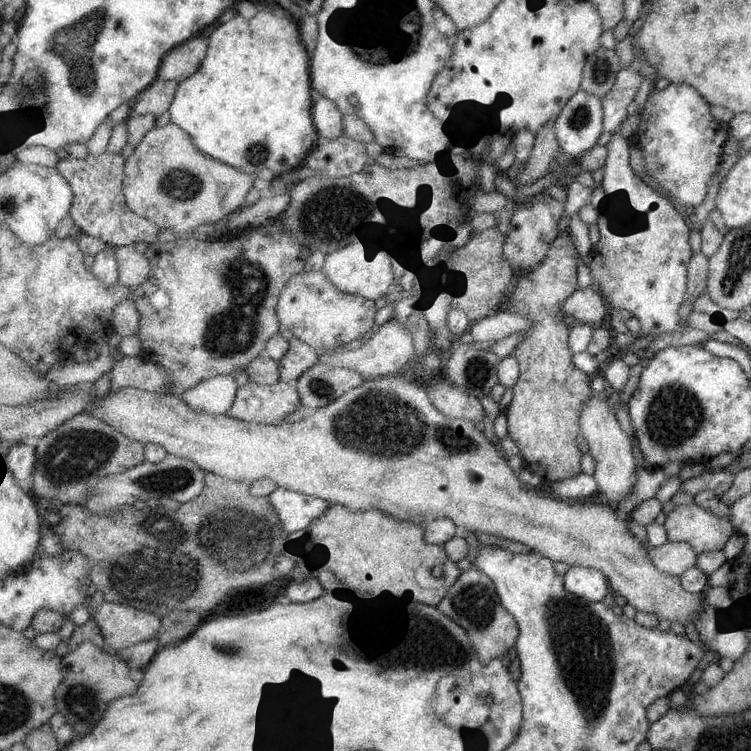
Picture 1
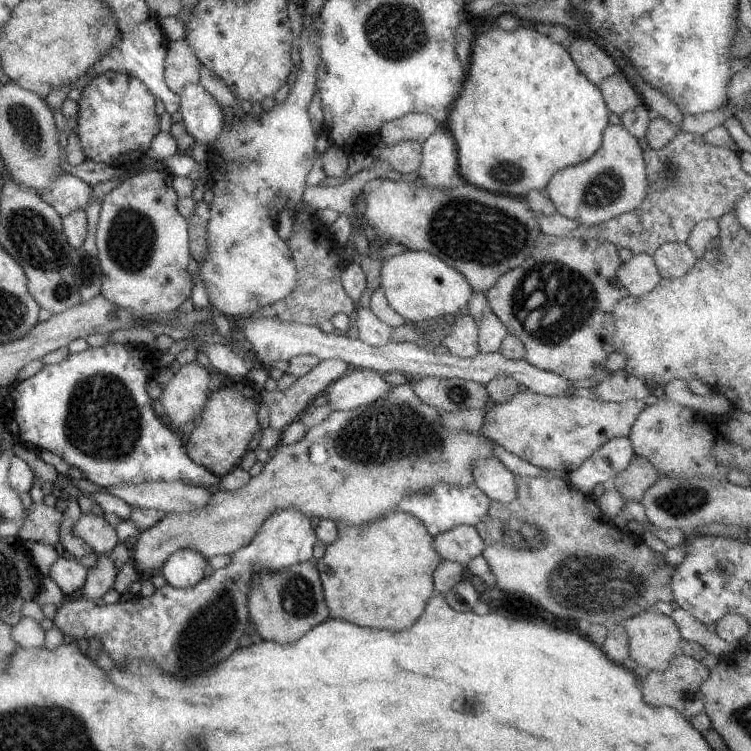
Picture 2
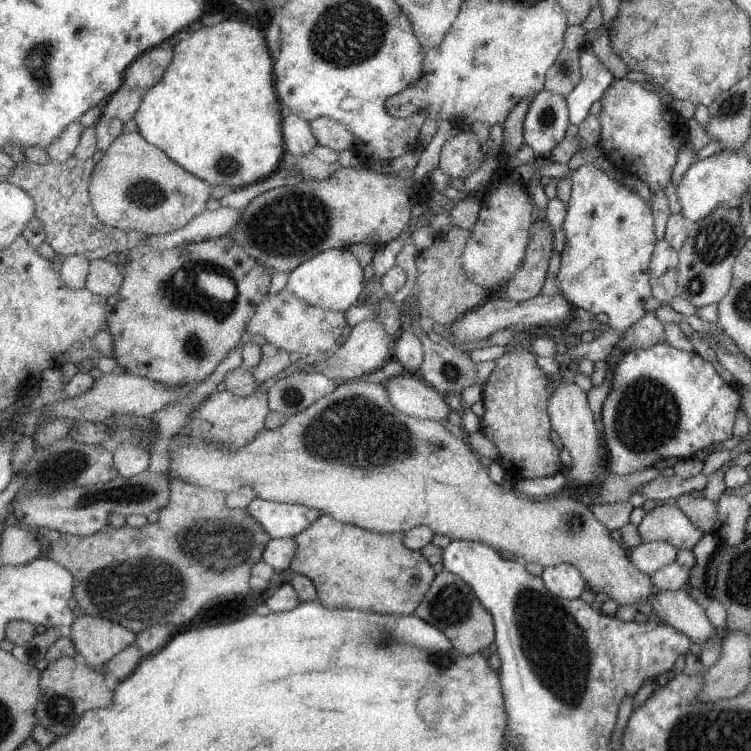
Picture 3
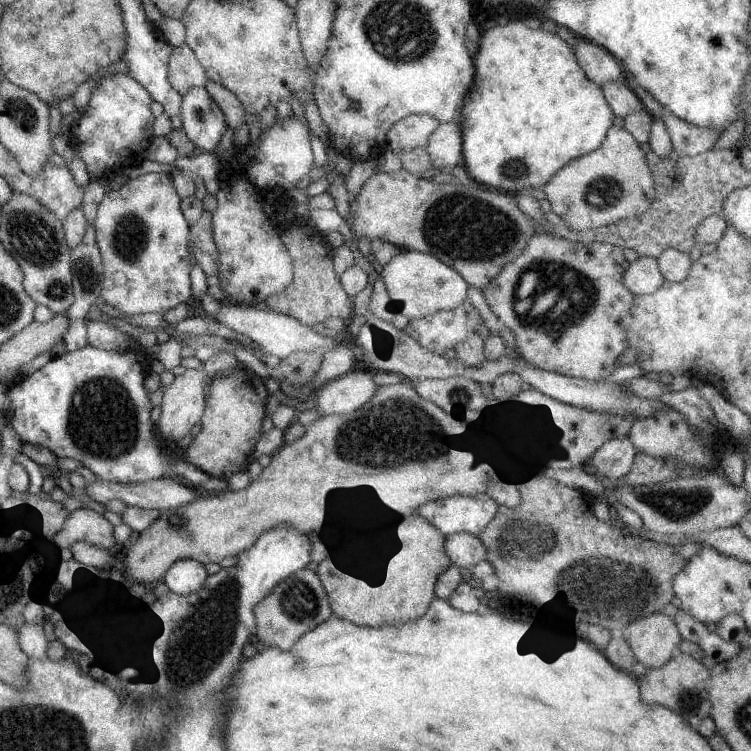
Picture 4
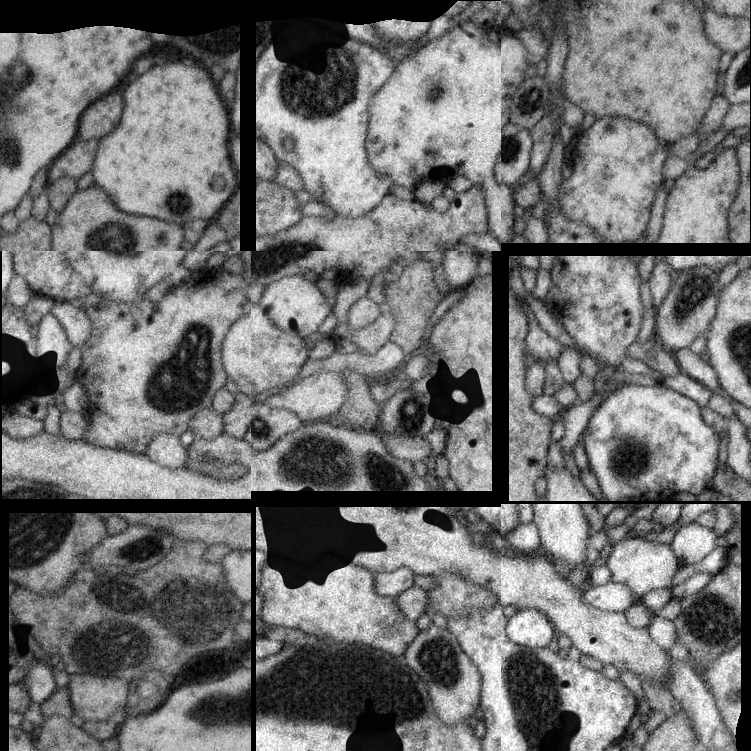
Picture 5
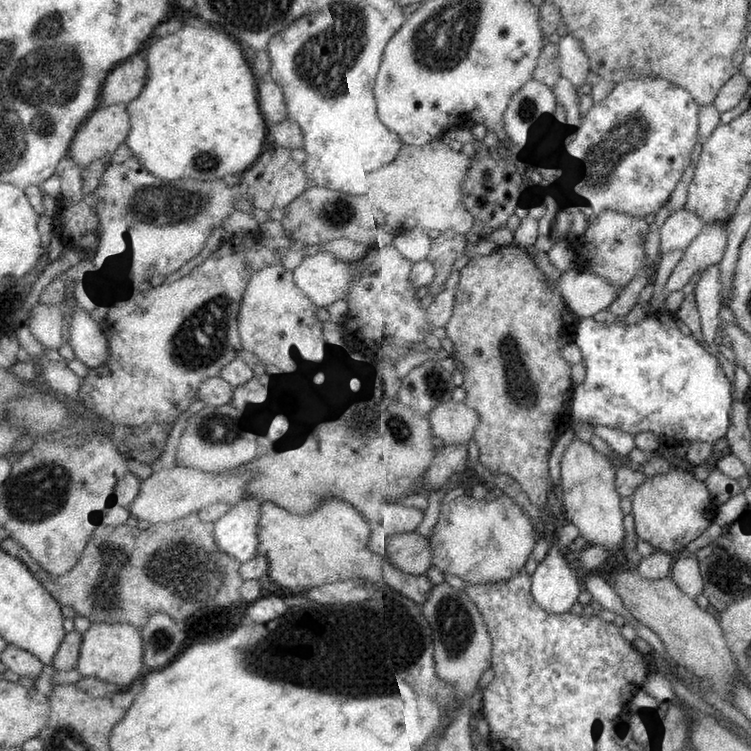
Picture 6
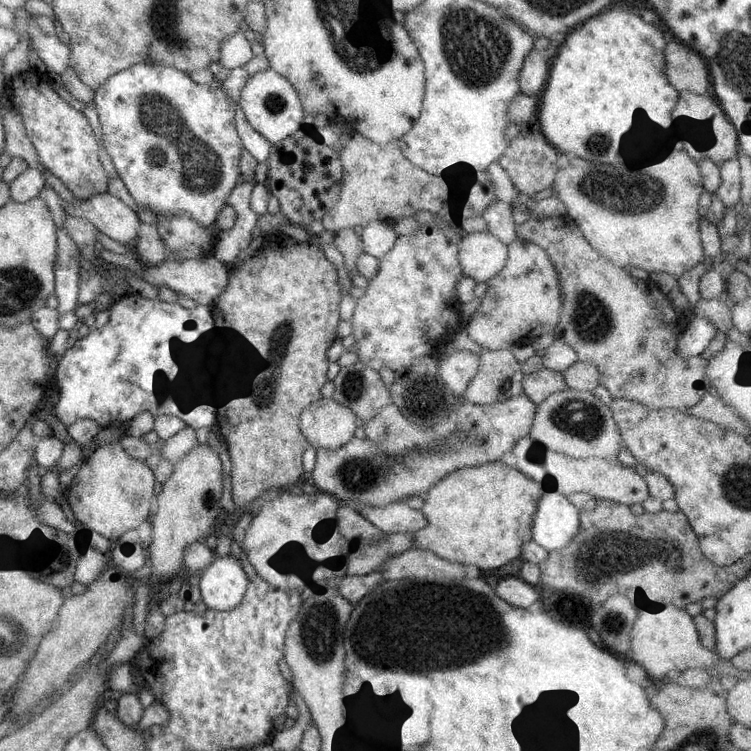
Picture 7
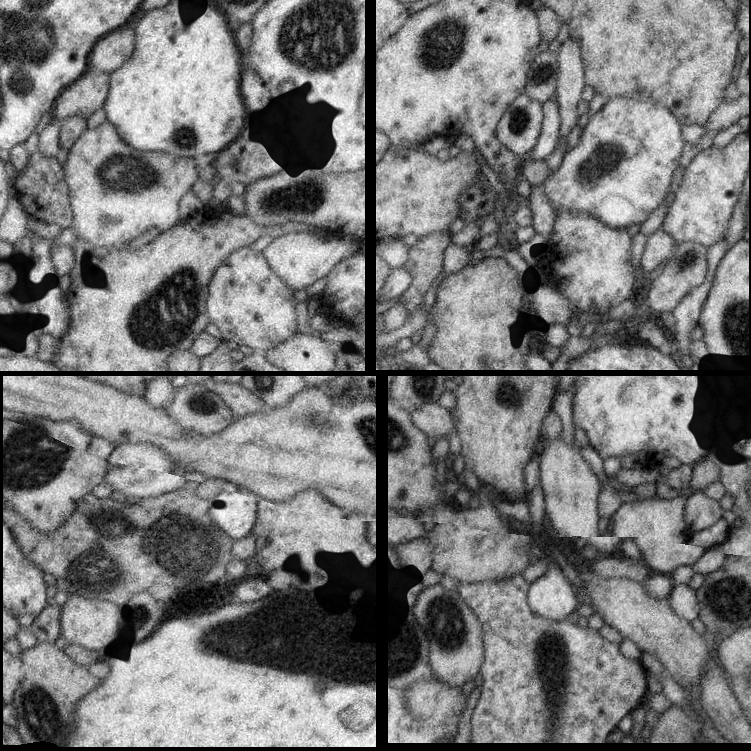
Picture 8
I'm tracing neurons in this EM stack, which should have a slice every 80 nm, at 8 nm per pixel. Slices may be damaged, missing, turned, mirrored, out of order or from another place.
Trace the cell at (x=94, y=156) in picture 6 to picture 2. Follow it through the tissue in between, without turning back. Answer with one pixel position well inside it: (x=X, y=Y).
(x=619, y=95)

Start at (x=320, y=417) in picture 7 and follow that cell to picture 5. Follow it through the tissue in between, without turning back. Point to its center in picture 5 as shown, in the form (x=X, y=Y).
(x=409, y=449)

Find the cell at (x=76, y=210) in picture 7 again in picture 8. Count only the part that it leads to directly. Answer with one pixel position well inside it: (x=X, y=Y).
(x=659, y=247)

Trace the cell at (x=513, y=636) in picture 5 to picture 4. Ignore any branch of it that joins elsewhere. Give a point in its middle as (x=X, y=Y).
(x=188, y=576)

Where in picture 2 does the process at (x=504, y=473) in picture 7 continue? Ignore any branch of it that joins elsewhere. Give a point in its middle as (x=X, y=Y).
(x=377, y=575)

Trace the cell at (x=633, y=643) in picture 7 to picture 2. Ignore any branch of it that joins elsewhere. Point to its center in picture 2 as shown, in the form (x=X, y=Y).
(x=652, y=639)

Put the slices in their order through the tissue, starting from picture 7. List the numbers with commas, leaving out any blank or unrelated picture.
7, 6, 8, 5, 1, 3, 4, 2

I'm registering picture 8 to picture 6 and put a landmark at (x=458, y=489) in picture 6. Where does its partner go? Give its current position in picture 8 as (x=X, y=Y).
(x=438, y=494)

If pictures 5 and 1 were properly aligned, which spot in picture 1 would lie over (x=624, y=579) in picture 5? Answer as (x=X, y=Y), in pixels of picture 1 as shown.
(x=680, y=541)

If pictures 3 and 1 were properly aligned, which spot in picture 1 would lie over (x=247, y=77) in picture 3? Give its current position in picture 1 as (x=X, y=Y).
(x=285, y=68)

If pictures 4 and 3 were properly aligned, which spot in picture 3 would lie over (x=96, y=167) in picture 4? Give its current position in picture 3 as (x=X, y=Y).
(x=654, y=167)

